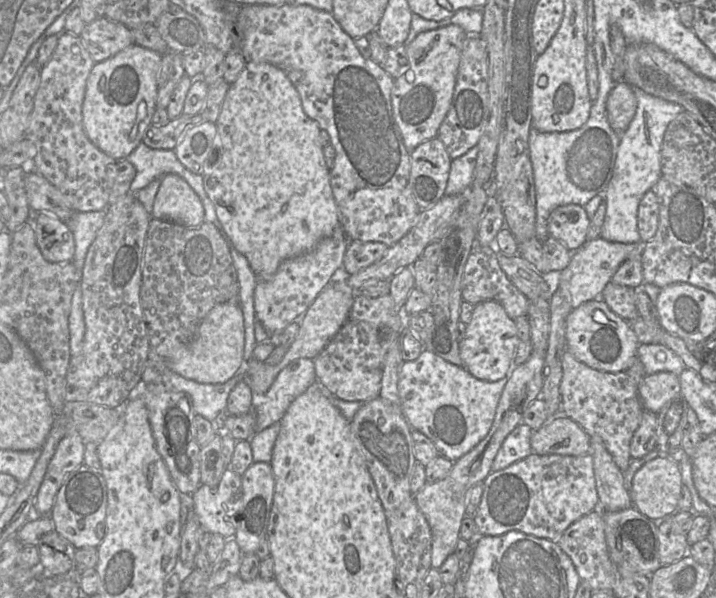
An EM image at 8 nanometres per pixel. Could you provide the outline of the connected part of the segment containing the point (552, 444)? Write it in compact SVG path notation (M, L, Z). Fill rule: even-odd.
M563 413L533 431L531 448L538 455L582 456L590 452L590 437Z

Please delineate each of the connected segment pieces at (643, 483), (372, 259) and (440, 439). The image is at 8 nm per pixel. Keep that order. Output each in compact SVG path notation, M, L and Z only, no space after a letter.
M660 455L635 473L629 495L640 513L655 520L678 509L681 490L679 463L667 455Z
M349 241L343 259L346 275L358 273L364 268L380 260L388 246L382 242Z
M423 350L417 359L405 361L400 367L398 395L401 411L413 430L421 432L433 442L439 455L455 462L470 452L490 431L507 380L507 377L496 382L479 380L463 366L449 363L434 353Z

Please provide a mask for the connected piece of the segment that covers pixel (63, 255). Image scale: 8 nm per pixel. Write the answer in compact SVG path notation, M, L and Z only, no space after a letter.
M44 212L35 215L36 243L50 263L68 263L75 254L74 236L66 222Z

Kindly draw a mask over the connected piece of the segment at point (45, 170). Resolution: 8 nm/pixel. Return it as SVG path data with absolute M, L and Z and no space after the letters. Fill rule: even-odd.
M63 31L59 34L57 46L49 59L42 66L40 85L34 98L34 107L24 137L28 138L36 149L36 154L28 165L29 169L41 174L70 202L75 212L105 210L110 204L111 189L116 175L116 161L87 137L83 128L82 106L88 76L95 62L85 48L80 36Z

